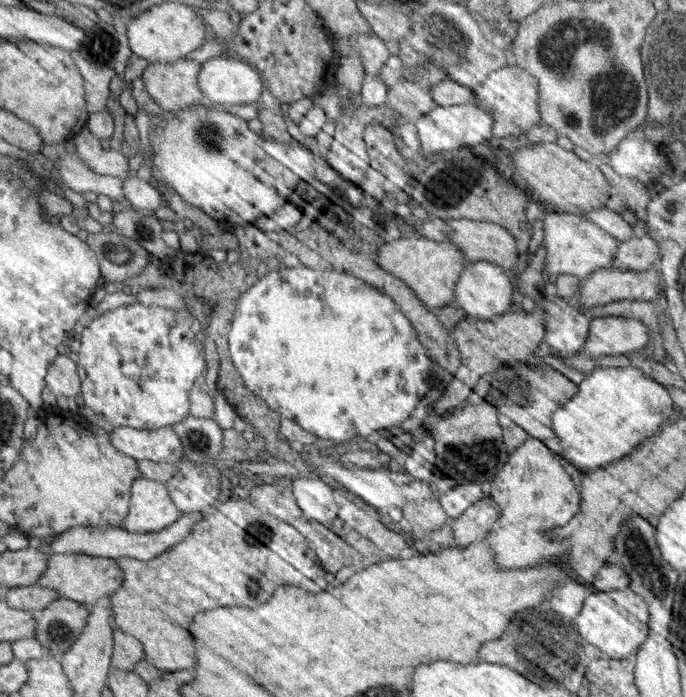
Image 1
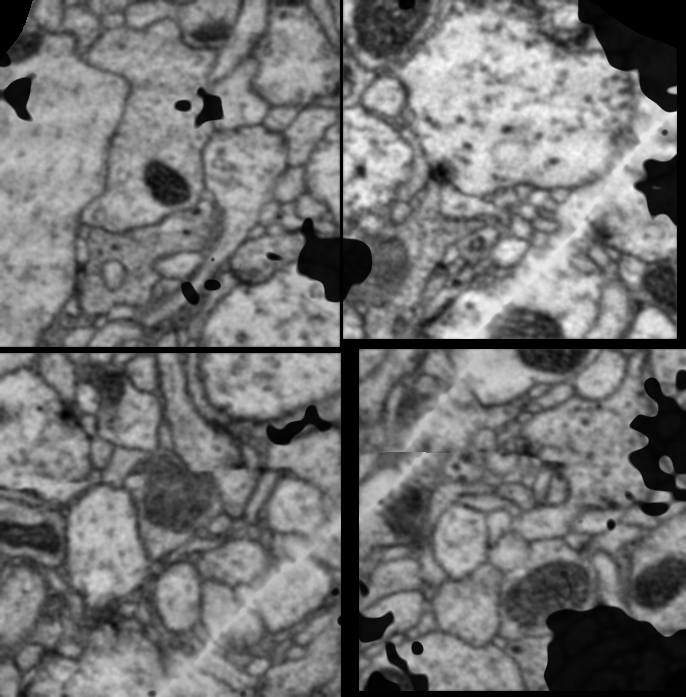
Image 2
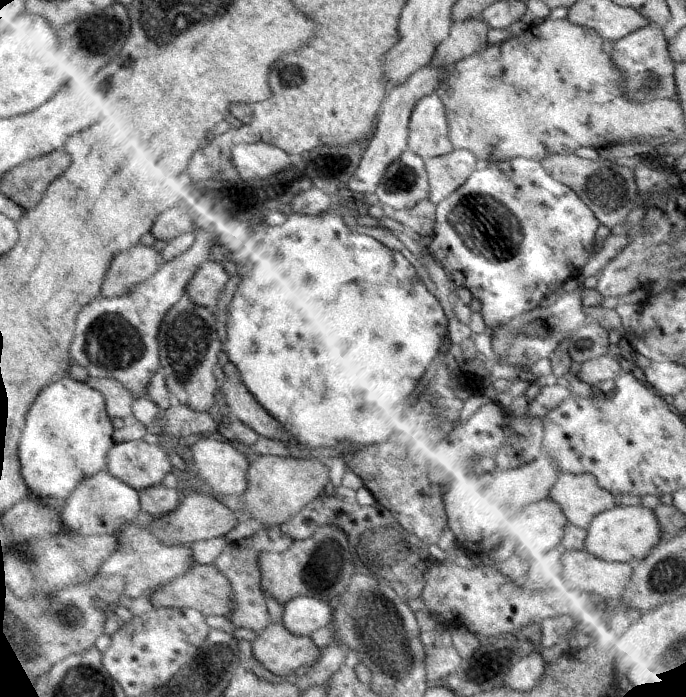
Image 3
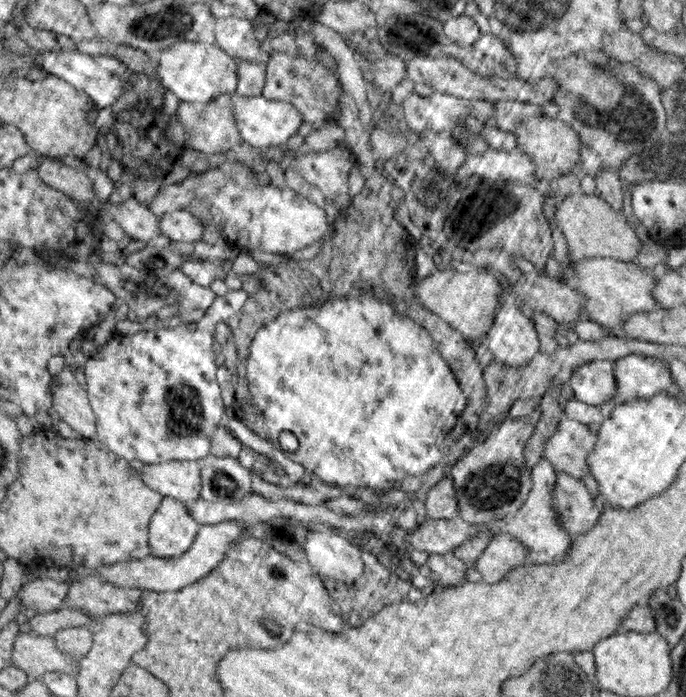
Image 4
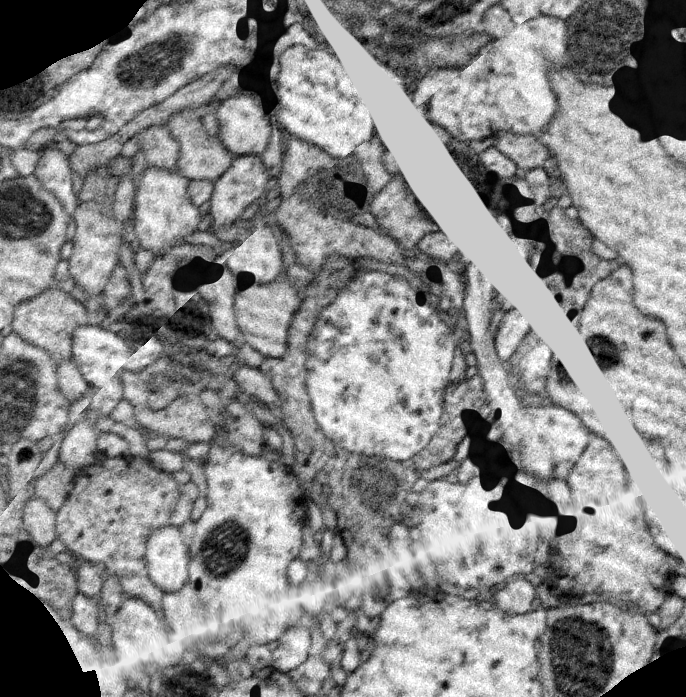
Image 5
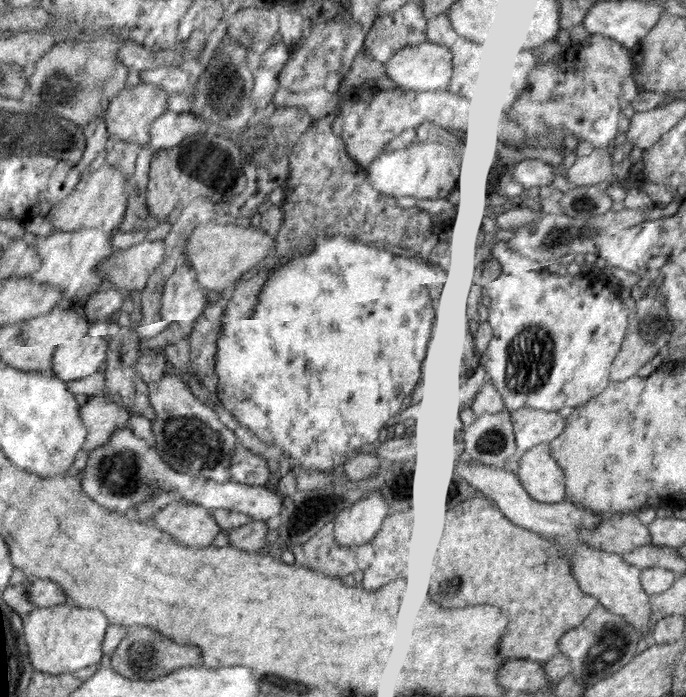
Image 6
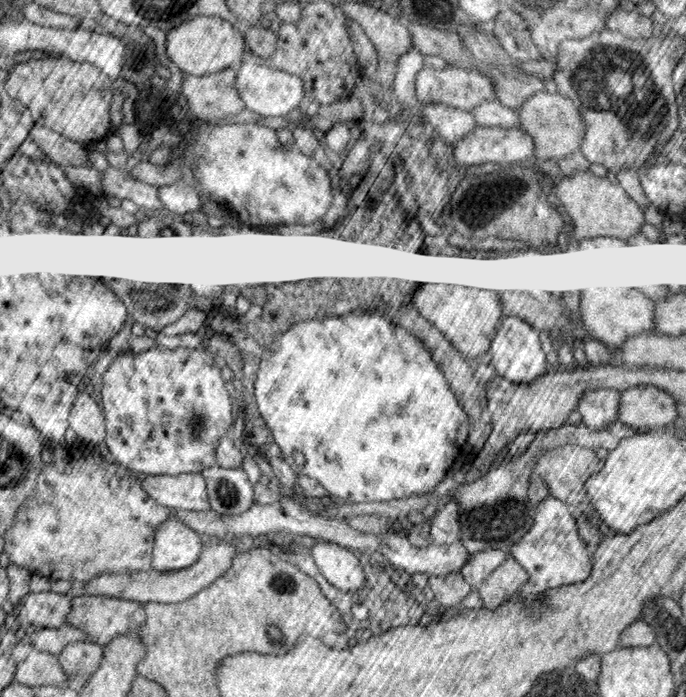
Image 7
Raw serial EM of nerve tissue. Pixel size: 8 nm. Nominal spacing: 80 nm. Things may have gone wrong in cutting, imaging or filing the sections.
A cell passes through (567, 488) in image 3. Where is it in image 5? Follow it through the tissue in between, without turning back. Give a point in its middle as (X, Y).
(184, 612)

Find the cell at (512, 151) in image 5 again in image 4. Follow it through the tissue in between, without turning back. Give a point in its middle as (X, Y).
(505, 554)

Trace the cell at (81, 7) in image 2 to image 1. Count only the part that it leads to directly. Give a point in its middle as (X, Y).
(164, 695)

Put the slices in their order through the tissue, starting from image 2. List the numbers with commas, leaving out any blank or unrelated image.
2, 5, 1, 7, 4, 6, 3

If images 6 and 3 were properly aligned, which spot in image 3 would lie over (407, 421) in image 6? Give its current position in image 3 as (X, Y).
(371, 219)

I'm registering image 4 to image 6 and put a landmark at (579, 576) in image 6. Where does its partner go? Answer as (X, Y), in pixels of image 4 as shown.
(153, 629)

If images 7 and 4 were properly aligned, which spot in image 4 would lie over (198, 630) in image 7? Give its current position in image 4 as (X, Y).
(188, 622)

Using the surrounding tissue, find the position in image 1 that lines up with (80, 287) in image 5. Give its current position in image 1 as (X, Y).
(518, 140)

